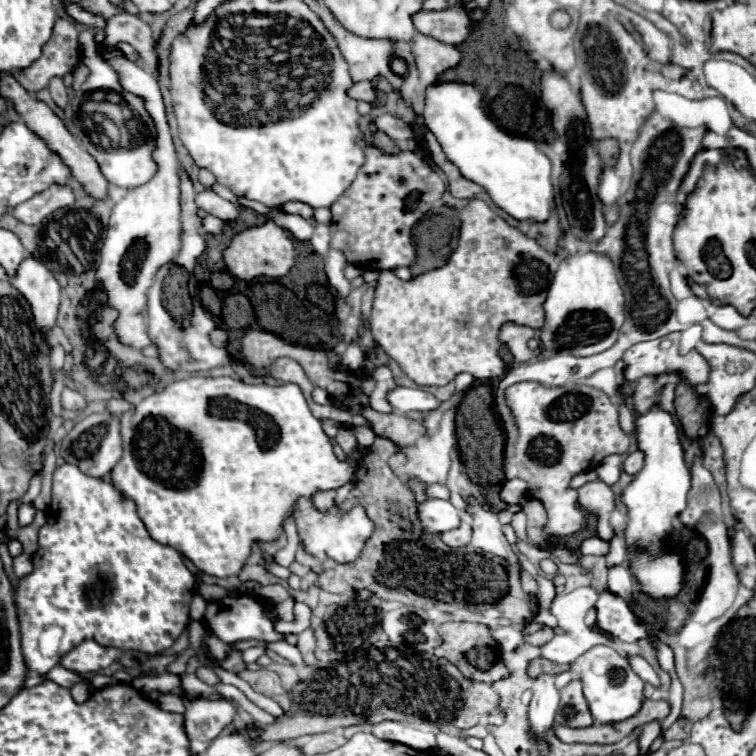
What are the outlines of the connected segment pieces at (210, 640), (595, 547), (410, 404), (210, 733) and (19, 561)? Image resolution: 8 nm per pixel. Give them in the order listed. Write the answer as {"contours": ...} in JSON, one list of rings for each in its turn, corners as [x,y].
{"contours":[[[[207,633],[207,635],[205,635],[205,643],[207,643],[209,651],[211,651],[219,661],[221,661],[221,659],[225,659],[225,657],[227,657],[227,653],[231,651],[231,649],[229,649],[229,645],[225,645],[223,641],[219,641],[213,633]]],[[[591,537],[591,539],[585,539],[579,547],[579,553],[581,555],[605,555],[609,551],[609,543],[607,541],[601,541],[599,537]]],[[[395,387],[387,391],[387,401],[395,411],[401,411],[401,413],[413,413],[413,411],[423,413],[423,411],[433,411],[439,407],[439,401],[431,393],[419,387],[413,387],[413,389]]],[[[185,697],[185,731],[191,739],[191,751],[203,753],[237,717],[237,707],[229,699]]],[[[21,554],[18,557],[13,558],[13,571],[15,575],[22,578],[33,570],[31,557],[27,554]]]]}

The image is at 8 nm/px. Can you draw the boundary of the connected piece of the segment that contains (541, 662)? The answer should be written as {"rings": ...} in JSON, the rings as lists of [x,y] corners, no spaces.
{"rings":[[[543,646],[541,647],[541,655],[540,657],[532,660],[527,668],[527,673],[531,678],[535,678],[539,676],[541,673],[554,673],[554,677],[557,674],[569,671],[572,675],[572,680],[580,680],[579,671],[577,669],[573,669],[571,667],[573,663],[569,663],[569,665],[557,665],[557,663],[553,663],[553,661],[549,661],[549,659],[545,659],[543,657]]]}

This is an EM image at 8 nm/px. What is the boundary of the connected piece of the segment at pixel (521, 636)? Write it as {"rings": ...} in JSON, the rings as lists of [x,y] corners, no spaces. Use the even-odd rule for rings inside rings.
{"rings":[[[501,625],[493,629],[493,637],[499,645],[499,649],[503,653],[519,647],[525,641],[525,633],[523,633],[523,625]]]}

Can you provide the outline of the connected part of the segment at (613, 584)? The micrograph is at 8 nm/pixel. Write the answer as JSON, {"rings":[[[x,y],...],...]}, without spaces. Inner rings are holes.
{"rings":[[[621,565],[609,569],[609,591],[625,597],[627,603],[631,601],[631,595],[637,591],[637,583],[635,583],[633,575],[629,573],[629,569],[625,569]]]}

